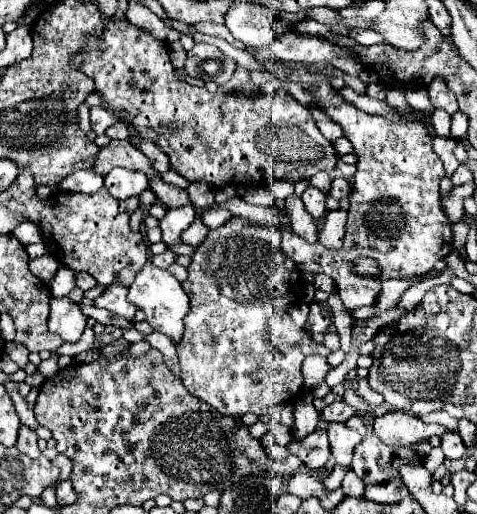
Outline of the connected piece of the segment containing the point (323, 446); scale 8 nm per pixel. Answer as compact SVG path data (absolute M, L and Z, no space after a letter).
M315 429L313 433L309 433L309 435L299 443L297 457L299 457L299 459L303 461L303 465L307 465L309 469L325 467L329 455L331 455L331 447L329 447L329 441L327 441L327 431Z

